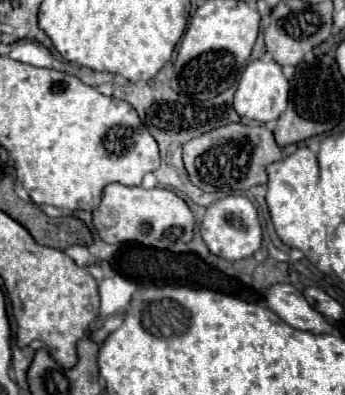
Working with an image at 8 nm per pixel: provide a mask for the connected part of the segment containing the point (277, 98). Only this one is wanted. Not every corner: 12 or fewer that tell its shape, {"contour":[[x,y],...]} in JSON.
{"contour":[[253,60],[233,104],[241,118],[277,120],[289,80],[275,60]]}

